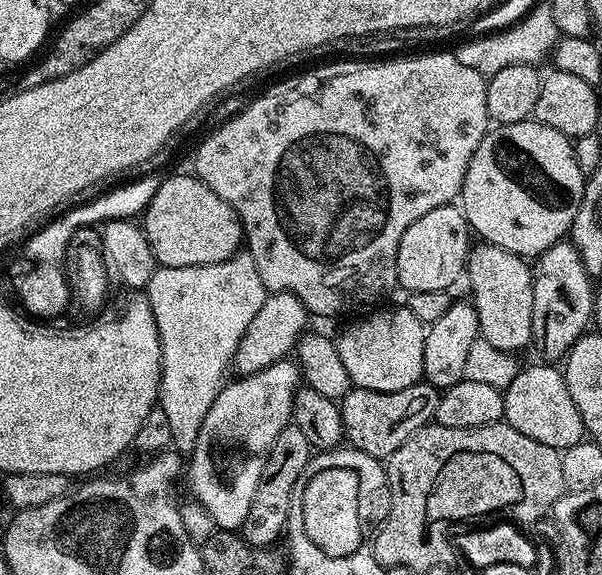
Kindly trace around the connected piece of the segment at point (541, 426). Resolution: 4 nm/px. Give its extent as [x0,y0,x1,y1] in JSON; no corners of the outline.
[503,362,584,449]

